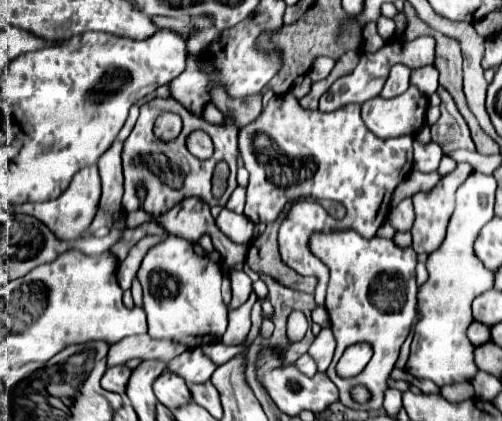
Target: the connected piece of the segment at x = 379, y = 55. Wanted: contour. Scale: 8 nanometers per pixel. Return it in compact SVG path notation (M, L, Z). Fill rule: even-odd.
M389 40L387 46L383 46L381 50L377 50L375 54L363 52L363 54L361 54L361 62L357 64L357 68L355 68L351 74L339 78L339 80L319 98L319 110L321 110L321 112L333 112L333 110L337 110L339 106L345 106L345 104L349 104L349 102L363 104L365 100L375 98L375 96L381 92L381 88L383 88L383 84L385 84L385 80L387 80L387 76L389 76L389 70L391 70L393 64L397 64L397 62L401 62L401 42L397 42L397 40Z

